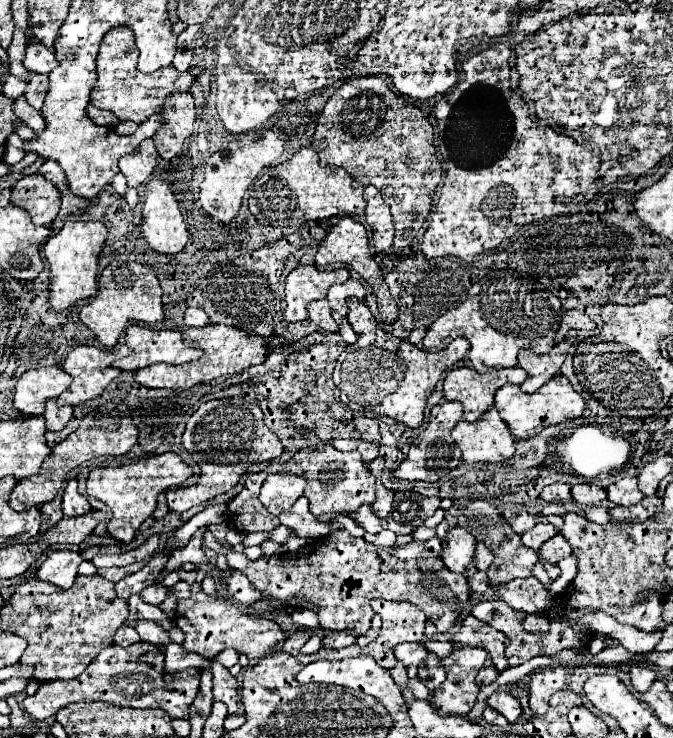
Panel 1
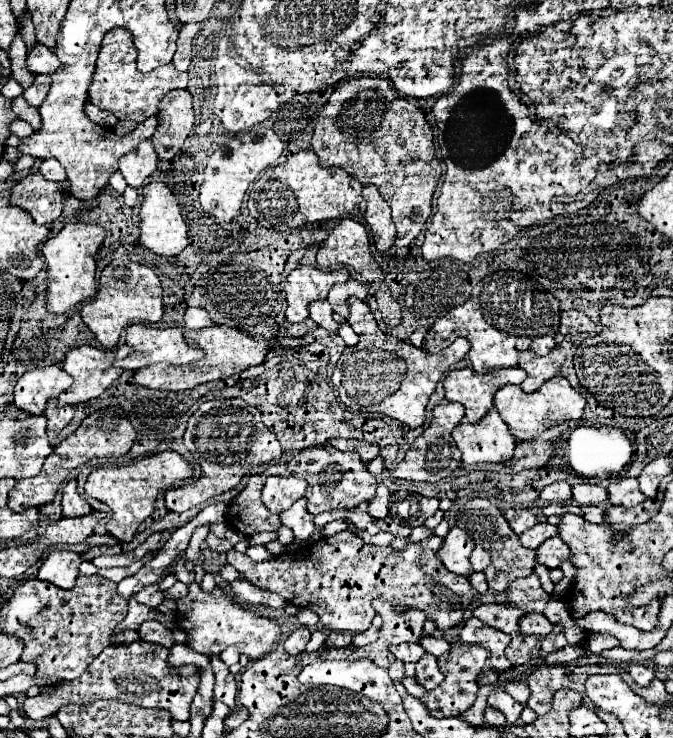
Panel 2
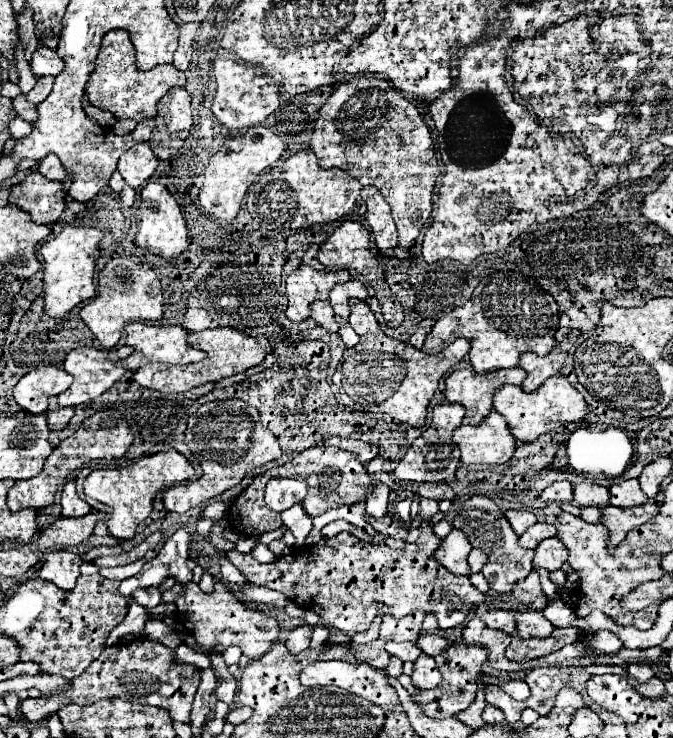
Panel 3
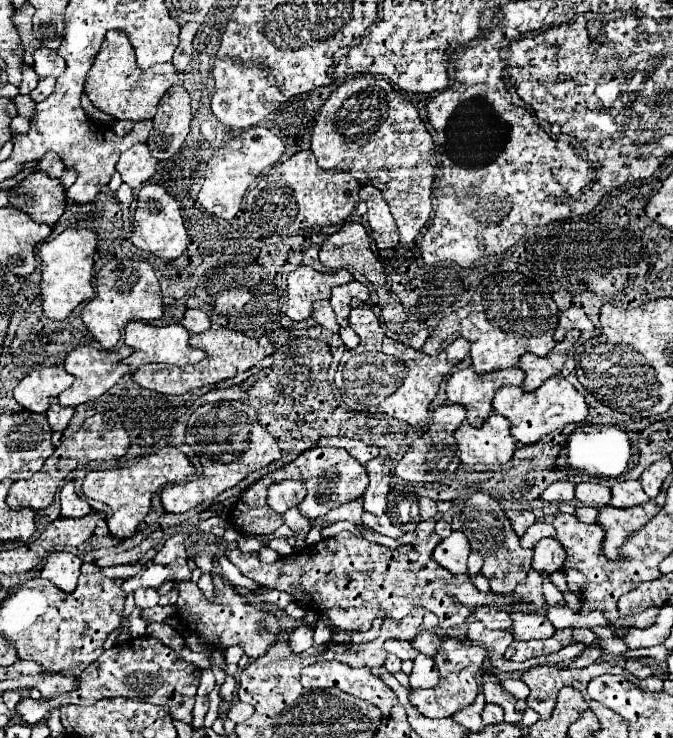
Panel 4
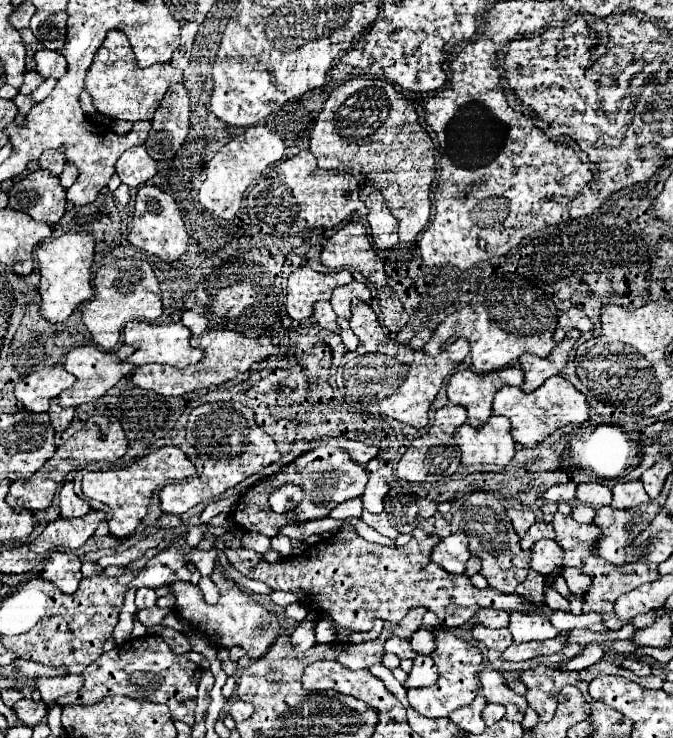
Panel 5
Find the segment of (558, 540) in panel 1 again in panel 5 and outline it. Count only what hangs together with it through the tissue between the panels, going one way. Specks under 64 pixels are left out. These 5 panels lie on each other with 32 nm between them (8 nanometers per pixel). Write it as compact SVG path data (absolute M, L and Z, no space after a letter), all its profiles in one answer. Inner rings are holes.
M538 540L530 552L532 552L530 568L536 570L538 574L548 576L548 572L562 566L564 550L554 540Z

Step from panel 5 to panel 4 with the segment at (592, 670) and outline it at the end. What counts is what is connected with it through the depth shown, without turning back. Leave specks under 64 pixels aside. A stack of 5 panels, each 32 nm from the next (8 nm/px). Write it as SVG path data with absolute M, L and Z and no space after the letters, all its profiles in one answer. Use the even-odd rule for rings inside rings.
M607 662L592 664L588 668L552 668L552 666L536 666L522 674L522 682L530 688L528 706L540 714L542 720L551 717L555 705L552 702L558 696L562 686L573 686L581 693L587 693L587 684L594 677L612 674L616 675L616 666Z

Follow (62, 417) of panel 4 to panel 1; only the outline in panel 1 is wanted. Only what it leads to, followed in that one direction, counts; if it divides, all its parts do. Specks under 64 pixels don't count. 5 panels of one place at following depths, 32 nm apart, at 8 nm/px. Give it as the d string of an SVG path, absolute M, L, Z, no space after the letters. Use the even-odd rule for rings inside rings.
M48 400L46 404L46 412L44 412L44 418L46 418L46 428L48 430L62 430L70 418L72 418L72 412L74 408L72 406L58 406L56 400Z

